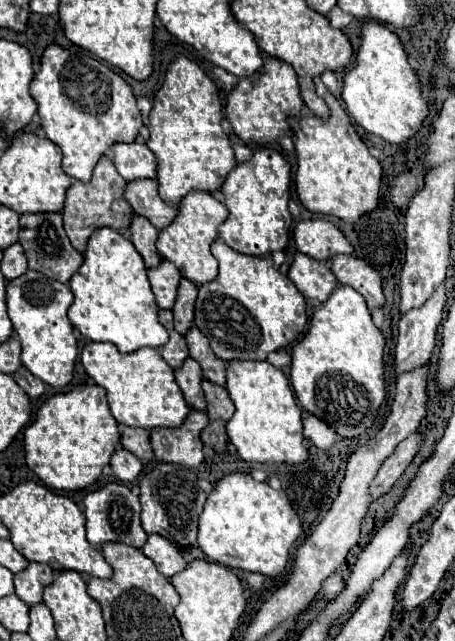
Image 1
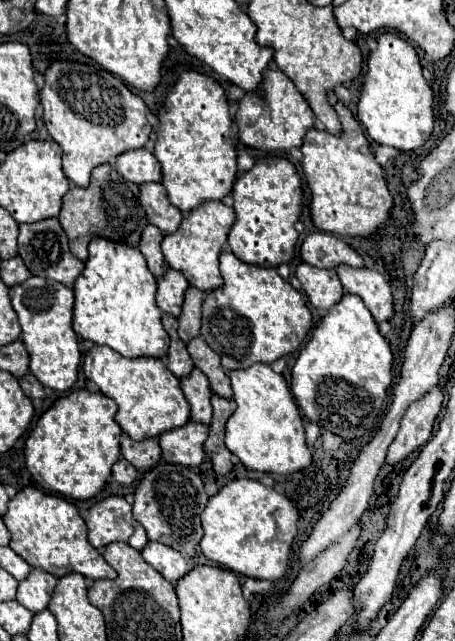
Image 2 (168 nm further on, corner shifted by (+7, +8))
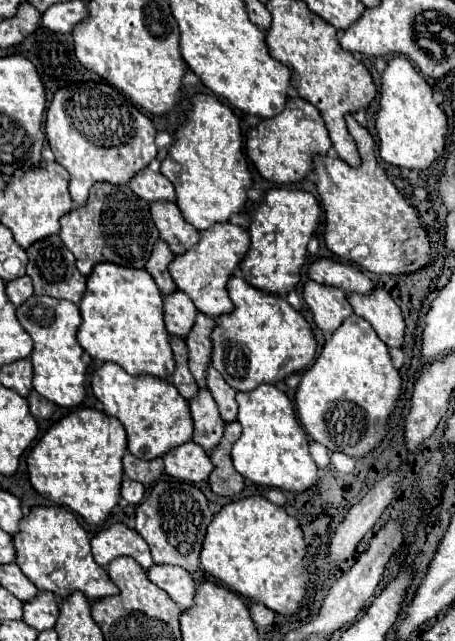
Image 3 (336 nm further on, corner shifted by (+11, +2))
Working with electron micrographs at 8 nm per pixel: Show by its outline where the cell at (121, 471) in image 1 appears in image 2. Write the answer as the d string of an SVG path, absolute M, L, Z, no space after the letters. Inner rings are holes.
M122 458L122 460L114 466L114 470L112 470L112 478L118 480L120 484L124 484L124 486L132 486L132 484L138 480L138 470L132 468L128 460Z

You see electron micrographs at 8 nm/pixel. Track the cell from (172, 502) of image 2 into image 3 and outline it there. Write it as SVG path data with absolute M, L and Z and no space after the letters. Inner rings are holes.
M158 480L148 496L136 506L136 530L150 546L156 564L176 564L188 572L198 570L200 550L206 534L206 526L212 520L208 500L200 488L180 480Z

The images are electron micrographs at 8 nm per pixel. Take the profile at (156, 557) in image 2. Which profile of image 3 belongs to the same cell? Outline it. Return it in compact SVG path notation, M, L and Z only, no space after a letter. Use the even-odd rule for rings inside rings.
M154 564L150 570L146 570L146 574L156 586L160 586L164 592L168 592L168 596L182 610L192 606L192 596L194 596L196 584L184 568L168 566L168 564Z

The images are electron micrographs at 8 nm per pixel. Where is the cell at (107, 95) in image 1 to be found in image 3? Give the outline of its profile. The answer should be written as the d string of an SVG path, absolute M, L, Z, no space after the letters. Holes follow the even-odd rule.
M78 82L58 88L46 110L44 128L56 162L70 174L68 190L76 204L88 200L88 190L98 180L112 184L128 182L136 172L146 168L158 152L152 120L124 94L104 82Z

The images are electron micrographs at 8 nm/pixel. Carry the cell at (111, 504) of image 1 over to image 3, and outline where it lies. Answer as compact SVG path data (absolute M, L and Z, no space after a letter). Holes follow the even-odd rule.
M114 522L102 528L90 544L94 560L100 566L106 566L118 556L132 556L144 570L148 570L154 564L144 538L136 530L130 530L124 522Z

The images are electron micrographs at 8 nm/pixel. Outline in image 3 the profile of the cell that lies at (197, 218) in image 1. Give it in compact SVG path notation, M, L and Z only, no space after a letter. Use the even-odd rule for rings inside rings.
M216 222L212 228L200 232L200 240L192 248L188 248L180 256L174 256L176 260L168 264L170 276L176 282L178 290L186 292L200 312L216 318L232 310L232 300L228 298L226 282L238 268L238 262L248 250L248 244L248 232L242 226L230 222Z

